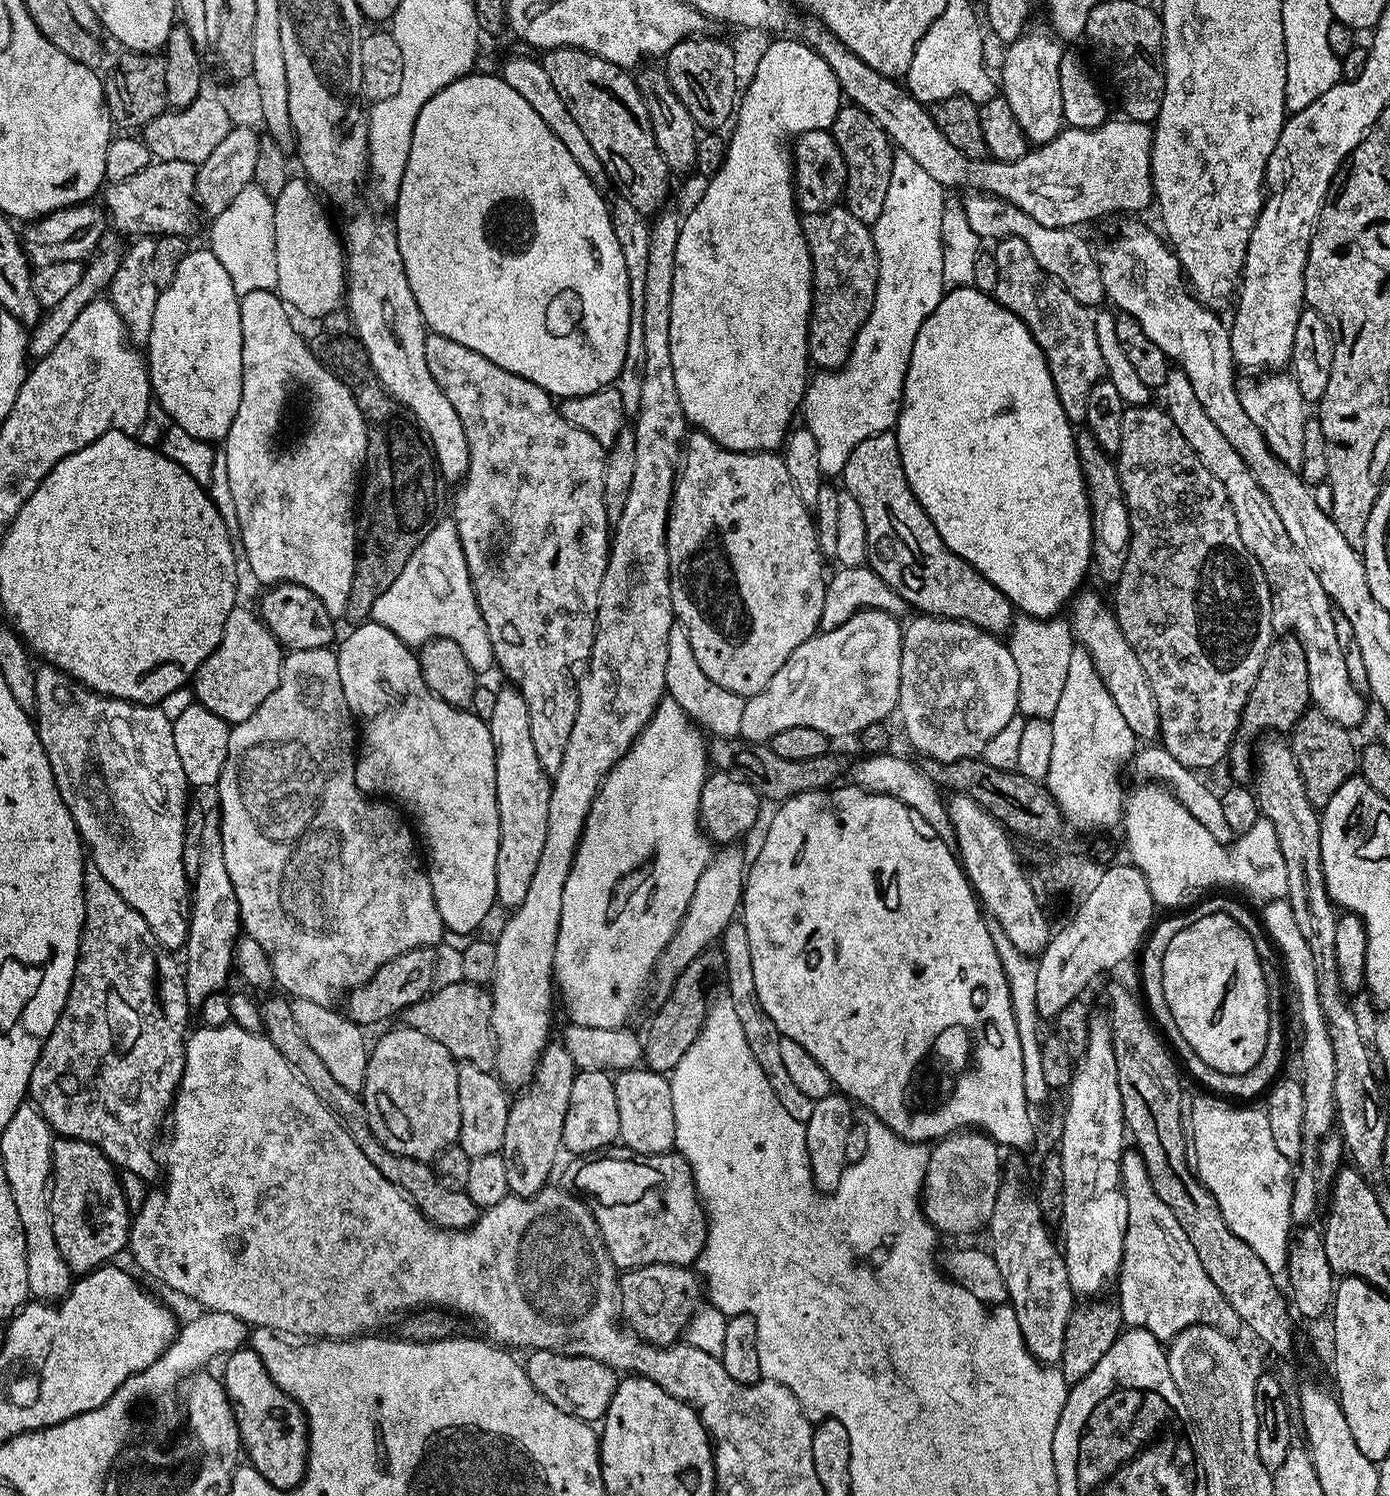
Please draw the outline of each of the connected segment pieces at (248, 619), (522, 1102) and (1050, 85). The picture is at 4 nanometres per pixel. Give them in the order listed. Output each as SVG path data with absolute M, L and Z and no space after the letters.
M243 606L232 608L226 618L222 642L218 642L218 646L212 651L210 658L206 658L206 662L202 662L202 666L194 673L195 703L210 710L210 714L218 714L218 718L225 720L229 726L240 724L246 718L250 718L250 714L254 714L254 710L258 710L258 706L262 706L262 702L266 702L266 698L270 698L270 694L274 694L280 681L280 671L284 669L284 658L285 653L274 638L274 634L270 634L264 621L253 609L251 612L250 609L243 608Z
M550 1042L545 1046L532 1075L532 1081L527 1088L519 1093L520 1096L508 1105L508 1121L506 1122L506 1138L502 1155L506 1162L506 1182L508 1191L513 1196L537 1196L549 1183L552 1167L556 1164L556 1155L562 1152L562 1126L566 1122L566 1106L570 1106L570 1089L574 1087L574 1078L578 1069L574 1066L574 1058L570 1058L570 1050L566 1050L563 1042Z
M1028 30L1017 40L1011 41L1007 48L1000 76L998 74L1002 94L1006 102L1010 102L1010 110L1014 110L1014 118L1018 118L1018 126L1022 126L1029 145L1039 146L1050 142L1066 127L1062 114L1062 86L1058 82L1061 41L1051 31Z

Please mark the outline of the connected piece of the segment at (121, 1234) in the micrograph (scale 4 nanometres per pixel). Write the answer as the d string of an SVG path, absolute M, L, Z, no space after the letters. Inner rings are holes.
M56 1138L52 1142L50 1177L52 1225L58 1250L73 1273L91 1272L107 1265L111 1256L128 1247L130 1213L118 1169L97 1144Z

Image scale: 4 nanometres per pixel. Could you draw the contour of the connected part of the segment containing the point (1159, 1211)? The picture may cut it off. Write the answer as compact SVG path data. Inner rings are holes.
M1125 1151L1120 1163L1120 1173L1128 1207L1126 1238L1118 1277L1118 1285L1120 1284L1118 1303L1124 1324L1128 1328L1144 1328L1162 1342L1171 1342L1182 1330L1195 1324L1205 1324L1218 1329L1219 1332L1224 1332L1227 1336L1235 1337L1236 1331L1241 1331L1242 1325L1238 1314L1234 1314L1234 1306L1226 1302L1222 1290L1218 1290L1218 1286L1210 1282L1210 1274L1202 1270L1202 1262L1198 1259L1194 1246L1190 1246L1190 1238L1186 1238L1184 1225L1178 1222L1174 1210L1170 1210L1170 1206L1166 1206L1166 1202L1162 1202L1162 1198L1154 1194L1154 1186L1150 1182L1146 1162L1139 1152Z

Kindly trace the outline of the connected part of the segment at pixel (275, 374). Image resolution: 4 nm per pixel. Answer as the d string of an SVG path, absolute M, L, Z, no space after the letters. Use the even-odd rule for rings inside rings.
M251 291L240 299L240 321L242 322L242 397L234 422L231 423L222 451L226 454L226 474L230 479L230 491L234 493L234 510L238 510L238 526L242 534L242 556L248 559L248 568L264 583L264 586L277 584L297 584L306 586L330 610L333 618L343 617L346 610L346 598L350 598L350 582L354 578L356 565L356 516L354 509L358 504L358 481L364 470L366 446L368 445L368 425L358 410L358 402L354 402L354 394L346 390L346 386L321 363L317 353L306 344L299 332L294 328L287 305L275 291ZM300 388L300 396L304 399L304 408L308 411L308 425L304 433L297 438L296 444L283 448L276 435L280 432L280 423L284 420L284 406L290 390Z

